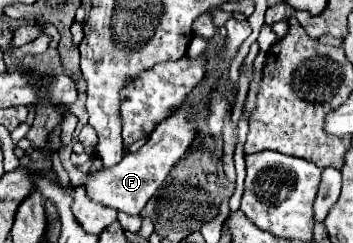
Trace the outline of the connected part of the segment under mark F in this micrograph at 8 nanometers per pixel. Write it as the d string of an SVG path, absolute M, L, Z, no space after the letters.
M180 111L168 119L164 119L152 133L150 139L134 153L124 155L124 159L110 167L110 169L100 169L88 175L86 179L86 195L102 203L106 207L112 207L116 211L124 211L130 215L138 215L146 201L156 193L156 189L164 183L166 175L170 173L172 165L186 153L190 143L194 141L194 131L196 131L196 119L188 111Z

